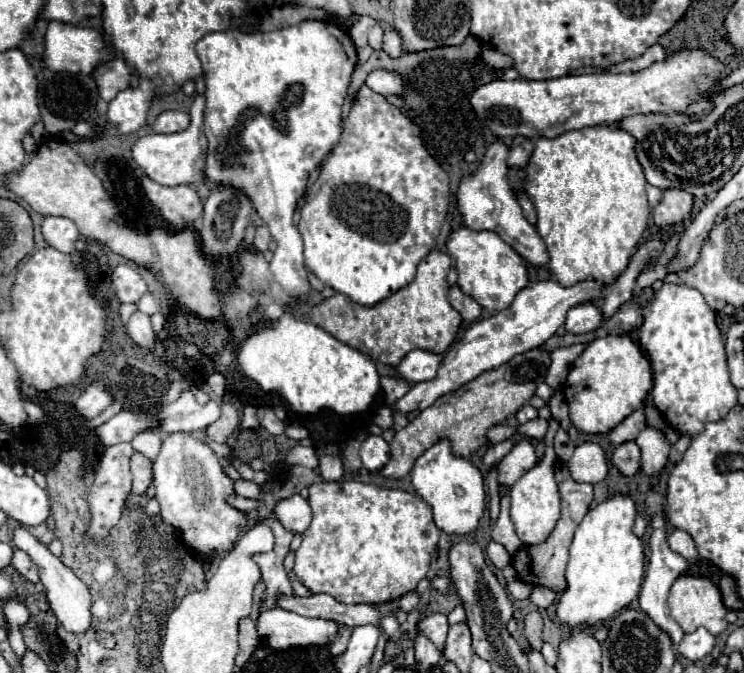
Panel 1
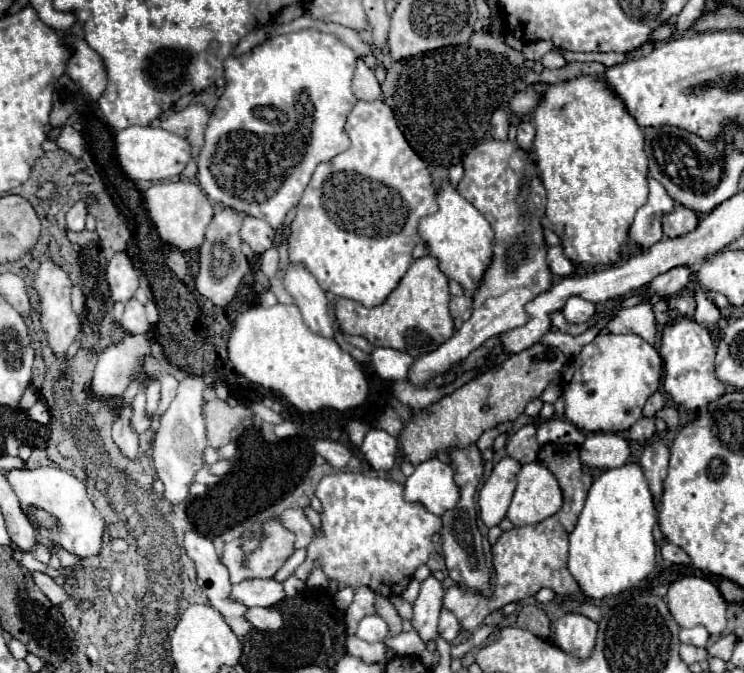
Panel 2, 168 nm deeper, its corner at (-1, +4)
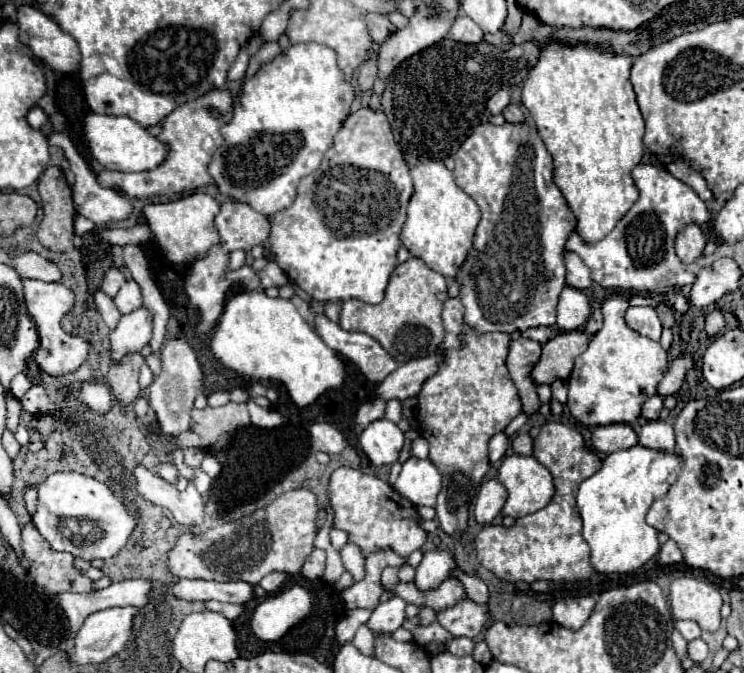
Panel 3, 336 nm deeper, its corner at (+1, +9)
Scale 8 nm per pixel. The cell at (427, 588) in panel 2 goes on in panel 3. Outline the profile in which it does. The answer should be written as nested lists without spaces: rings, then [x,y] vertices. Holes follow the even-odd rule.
[[[444,550],[426,552],[420,566],[416,568],[416,580],[414,580],[416,588],[420,592],[428,592],[428,590],[438,588],[450,576],[450,570],[454,566],[456,564],[454,564],[450,552],[444,552]]]

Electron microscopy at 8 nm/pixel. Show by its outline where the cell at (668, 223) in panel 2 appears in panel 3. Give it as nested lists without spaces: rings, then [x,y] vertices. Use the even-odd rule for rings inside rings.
[[[686,224],[686,226],[678,232],[676,242],[674,242],[674,248],[676,248],[678,258],[680,258],[684,264],[692,264],[692,262],[696,262],[696,260],[704,254],[706,242],[708,242],[708,238],[704,236],[704,232],[702,232],[700,226],[696,226],[696,224]]]

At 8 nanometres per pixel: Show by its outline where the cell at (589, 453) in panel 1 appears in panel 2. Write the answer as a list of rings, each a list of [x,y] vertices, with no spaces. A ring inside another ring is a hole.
[[[590,433],[580,447],[580,459],[588,467],[620,467],[630,457],[630,445],[616,433]]]

